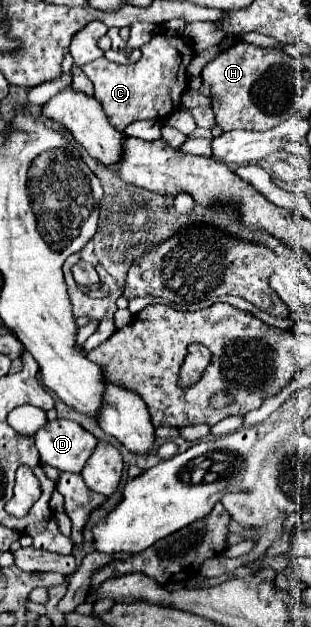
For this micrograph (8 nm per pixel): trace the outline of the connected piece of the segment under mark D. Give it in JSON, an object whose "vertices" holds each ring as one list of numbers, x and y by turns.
{"vertices":[[65,418,47,420,47,424,33,434,33,438,41,462,67,472,81,472,83,462,87,462,97,444,93,434,77,422]]}

